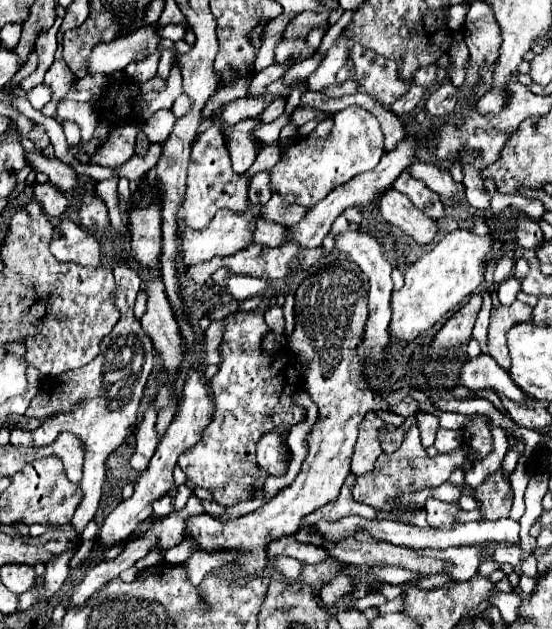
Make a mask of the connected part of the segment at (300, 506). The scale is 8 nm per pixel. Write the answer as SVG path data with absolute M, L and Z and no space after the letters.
M331 255L321 259L295 291L295 331L291 335L291 349L303 359L311 361L305 379L305 391L319 407L319 419L307 437L309 455L303 461L301 473L289 487L281 489L255 513L227 523L219 523L207 513L187 521L185 535L197 539L201 549L241 549L243 553L251 555L241 557L235 571L263 571L267 565L265 545L271 539L291 535L301 525L303 515L337 499L343 481L351 473L349 463L357 440L357 427L367 411L383 407L383 397L367 387L363 363L357 355L357 343L363 337L363 325L367 321L367 295L369 279L357 267L357 263L343 259L339 261L339 257Z

